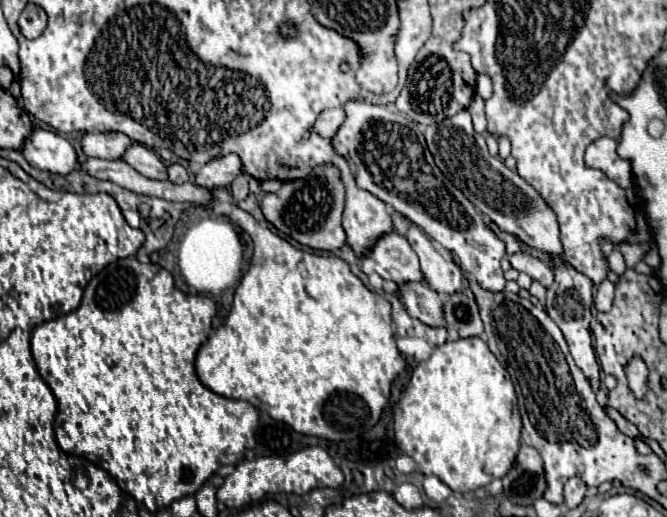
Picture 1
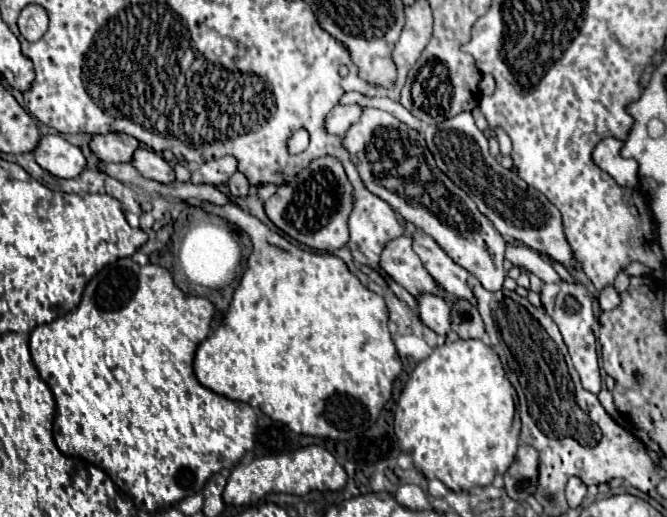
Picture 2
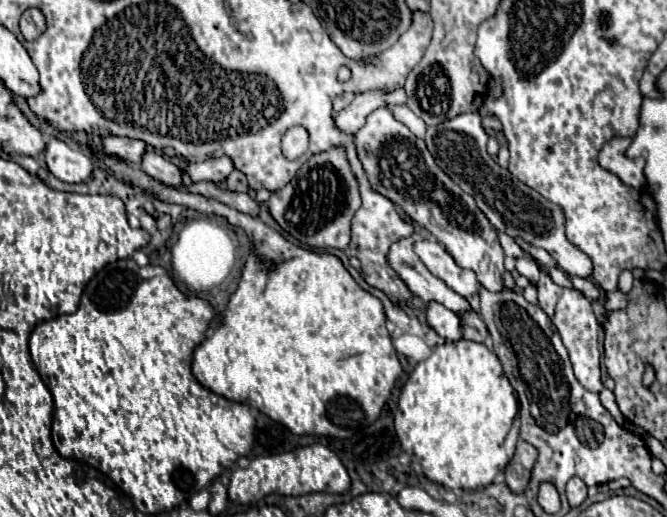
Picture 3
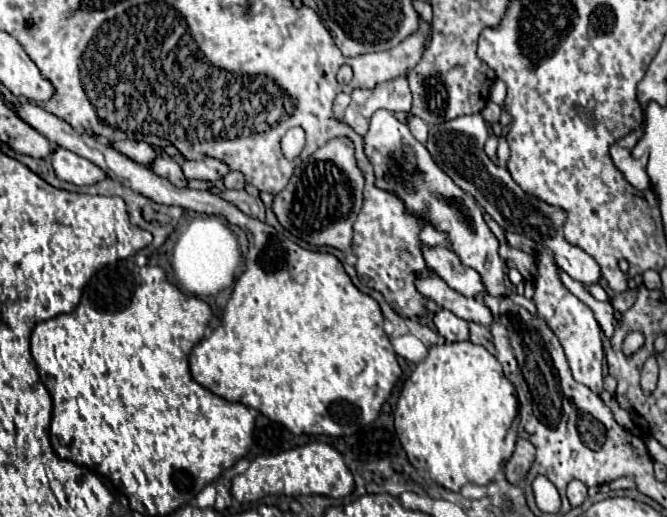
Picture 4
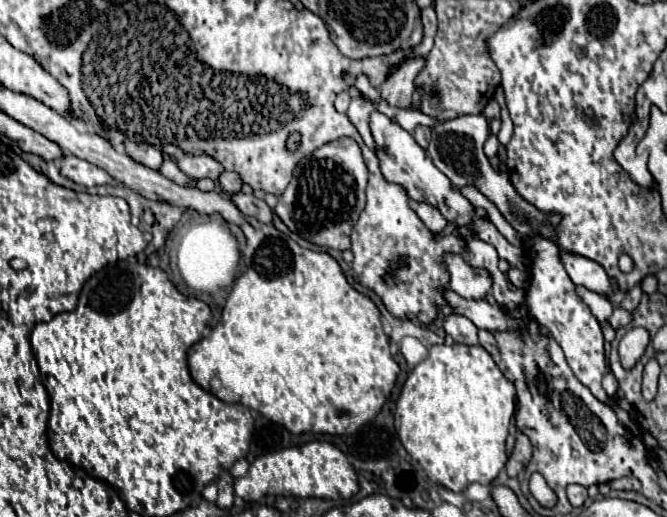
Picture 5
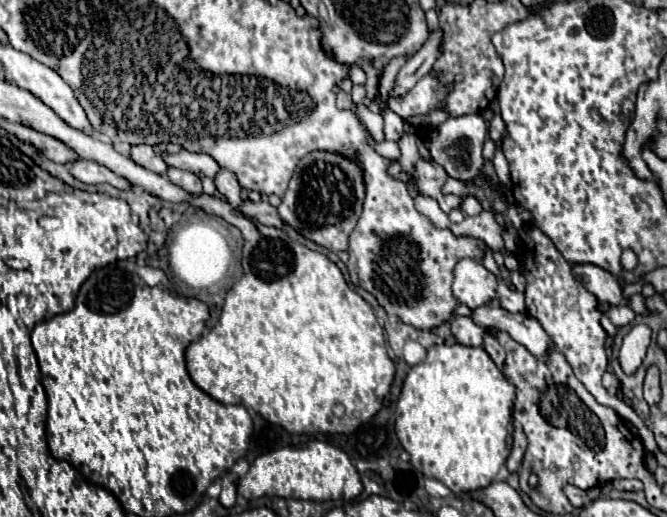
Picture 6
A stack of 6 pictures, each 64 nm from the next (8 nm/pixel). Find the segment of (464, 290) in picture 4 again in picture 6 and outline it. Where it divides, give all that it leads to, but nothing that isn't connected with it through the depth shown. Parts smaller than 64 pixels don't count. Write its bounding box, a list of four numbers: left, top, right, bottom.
[452,258,496,308]

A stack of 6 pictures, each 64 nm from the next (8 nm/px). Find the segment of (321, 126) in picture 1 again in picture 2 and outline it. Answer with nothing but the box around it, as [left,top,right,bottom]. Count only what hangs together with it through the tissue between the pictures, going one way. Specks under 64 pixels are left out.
[324,106,360,136]

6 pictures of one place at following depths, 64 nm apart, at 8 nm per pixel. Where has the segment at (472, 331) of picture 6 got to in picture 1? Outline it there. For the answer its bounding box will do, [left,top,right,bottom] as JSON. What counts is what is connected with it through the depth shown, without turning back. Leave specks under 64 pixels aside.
[398,282,442,326]

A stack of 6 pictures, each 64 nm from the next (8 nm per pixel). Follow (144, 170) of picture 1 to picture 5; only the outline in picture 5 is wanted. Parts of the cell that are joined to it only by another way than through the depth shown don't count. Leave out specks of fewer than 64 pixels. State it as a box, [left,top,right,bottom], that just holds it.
[158,156,194,186]

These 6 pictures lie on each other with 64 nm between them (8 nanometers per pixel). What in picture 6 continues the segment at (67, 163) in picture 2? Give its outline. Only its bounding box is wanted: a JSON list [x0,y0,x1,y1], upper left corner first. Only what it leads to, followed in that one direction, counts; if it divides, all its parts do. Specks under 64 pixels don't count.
[70,160,132,190]

